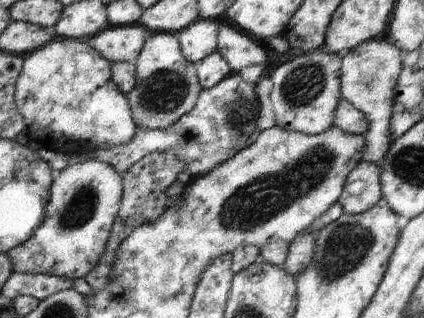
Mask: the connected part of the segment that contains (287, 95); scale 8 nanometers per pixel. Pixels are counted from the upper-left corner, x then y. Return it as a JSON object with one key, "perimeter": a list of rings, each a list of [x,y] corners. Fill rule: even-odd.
{"perimeter":[[[324,48],[295,57],[268,75],[273,81],[270,99],[287,100],[289,110],[295,114],[291,124],[278,124],[279,127],[307,135],[318,135],[333,126],[333,113],[343,100],[339,78],[341,61],[342,55]]]}

